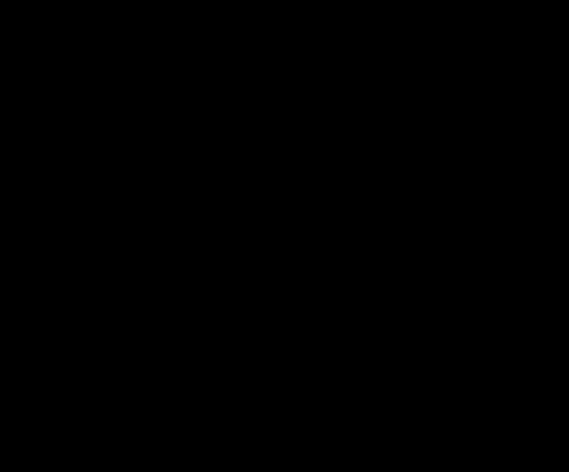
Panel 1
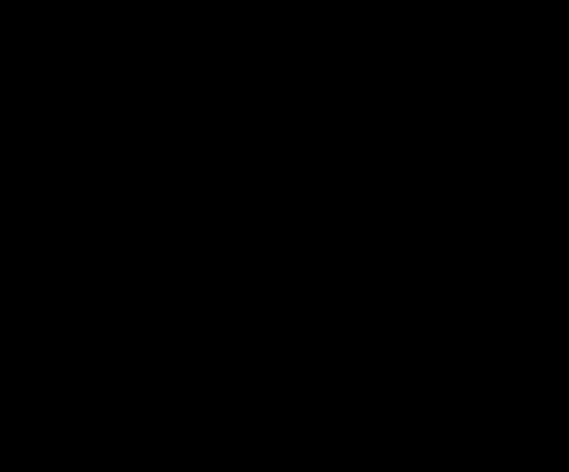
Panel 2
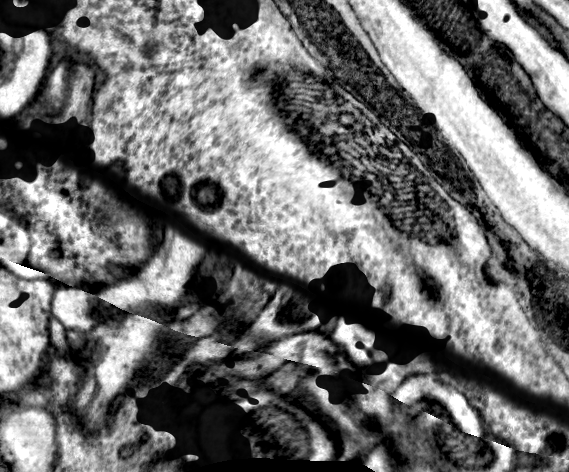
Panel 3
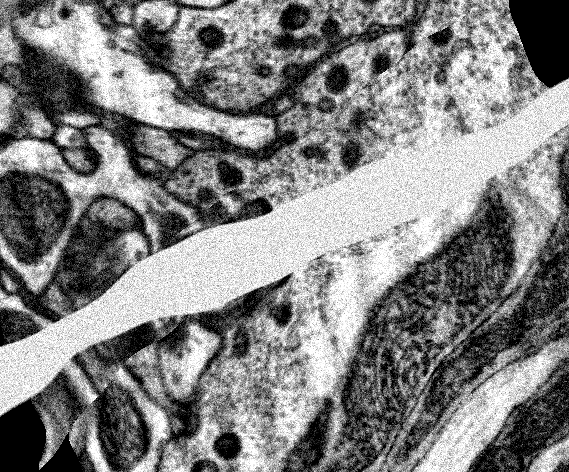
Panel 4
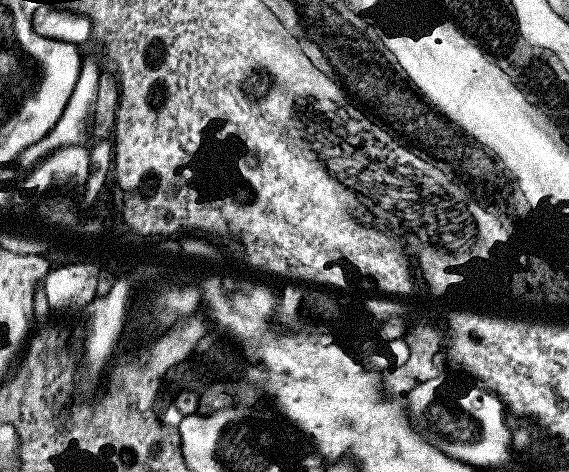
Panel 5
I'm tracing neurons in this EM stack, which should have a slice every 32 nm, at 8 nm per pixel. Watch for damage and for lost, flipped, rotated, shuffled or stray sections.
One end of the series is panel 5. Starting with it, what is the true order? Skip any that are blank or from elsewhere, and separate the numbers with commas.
5, 3, 4

